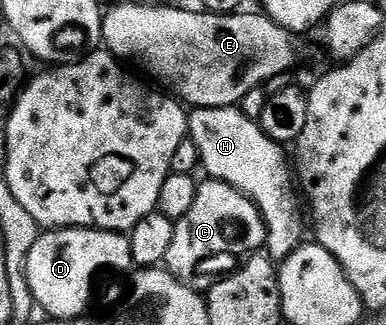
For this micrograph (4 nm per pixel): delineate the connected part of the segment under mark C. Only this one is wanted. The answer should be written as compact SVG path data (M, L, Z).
M204 179L196 186L194 195L194 207L182 215L182 219L176 222L174 227L174 240L170 243L170 251L166 251L164 265L168 272L173 273L175 277L188 279L188 276L203 263L207 257L220 257L223 253L244 253L243 255L256 255L265 248L267 239L267 227L264 225L263 215L260 209L255 205L251 198L246 194L240 193L232 185L225 182Z

